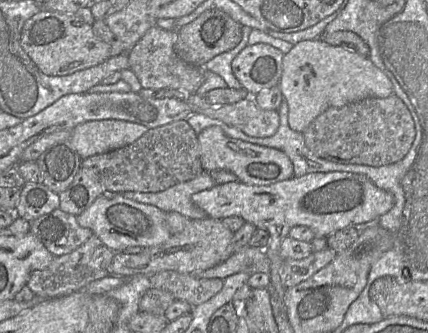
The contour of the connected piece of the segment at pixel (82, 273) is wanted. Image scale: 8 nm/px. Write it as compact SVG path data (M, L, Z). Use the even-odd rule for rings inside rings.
M92 234L85 243L71 253L54 256L47 268L32 272L26 285L36 296L44 299L70 295L95 280L109 276L109 266L115 253L121 252L112 251L96 235Z

